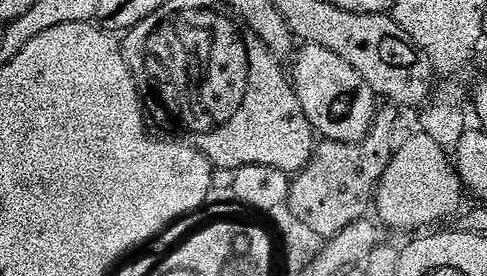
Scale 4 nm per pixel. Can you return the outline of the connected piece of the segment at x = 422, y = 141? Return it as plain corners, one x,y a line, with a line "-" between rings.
418,131
416,135
402,144
400,141
393,153
393,161
387,166
381,183
377,186
375,212
381,215
380,223
386,229
394,228
397,232
420,233
444,225
441,223
451,219
460,210
461,203
467,200
461,175
451,163
447,149
439,146
439,142
435,142
435,138
425,132

